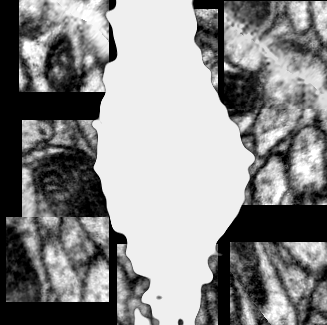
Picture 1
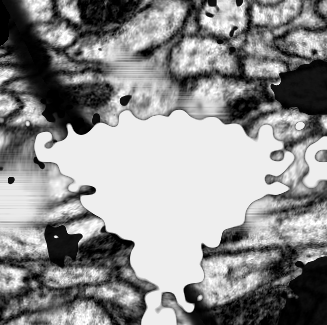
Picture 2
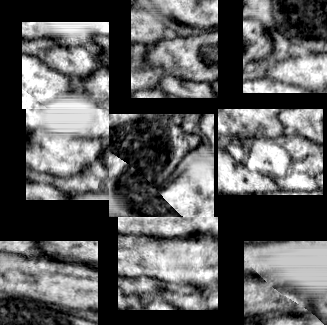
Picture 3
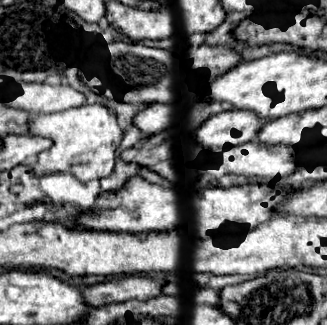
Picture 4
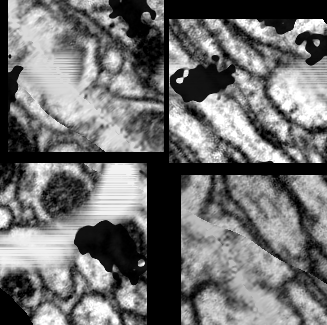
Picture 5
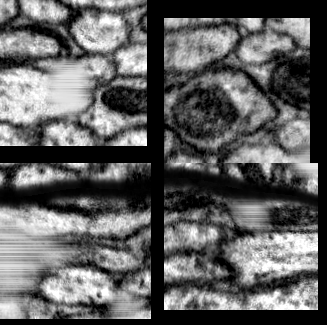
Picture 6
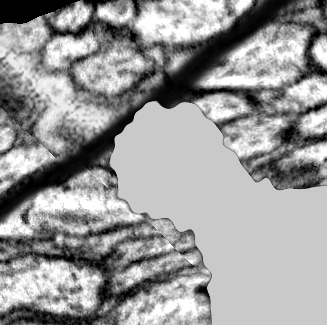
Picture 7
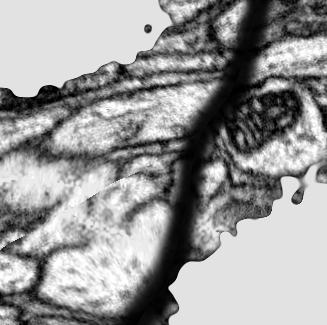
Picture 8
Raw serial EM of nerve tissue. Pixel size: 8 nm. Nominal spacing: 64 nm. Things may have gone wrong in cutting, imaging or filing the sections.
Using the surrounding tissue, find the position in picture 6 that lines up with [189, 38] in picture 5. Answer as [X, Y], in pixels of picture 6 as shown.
[208, 226]

